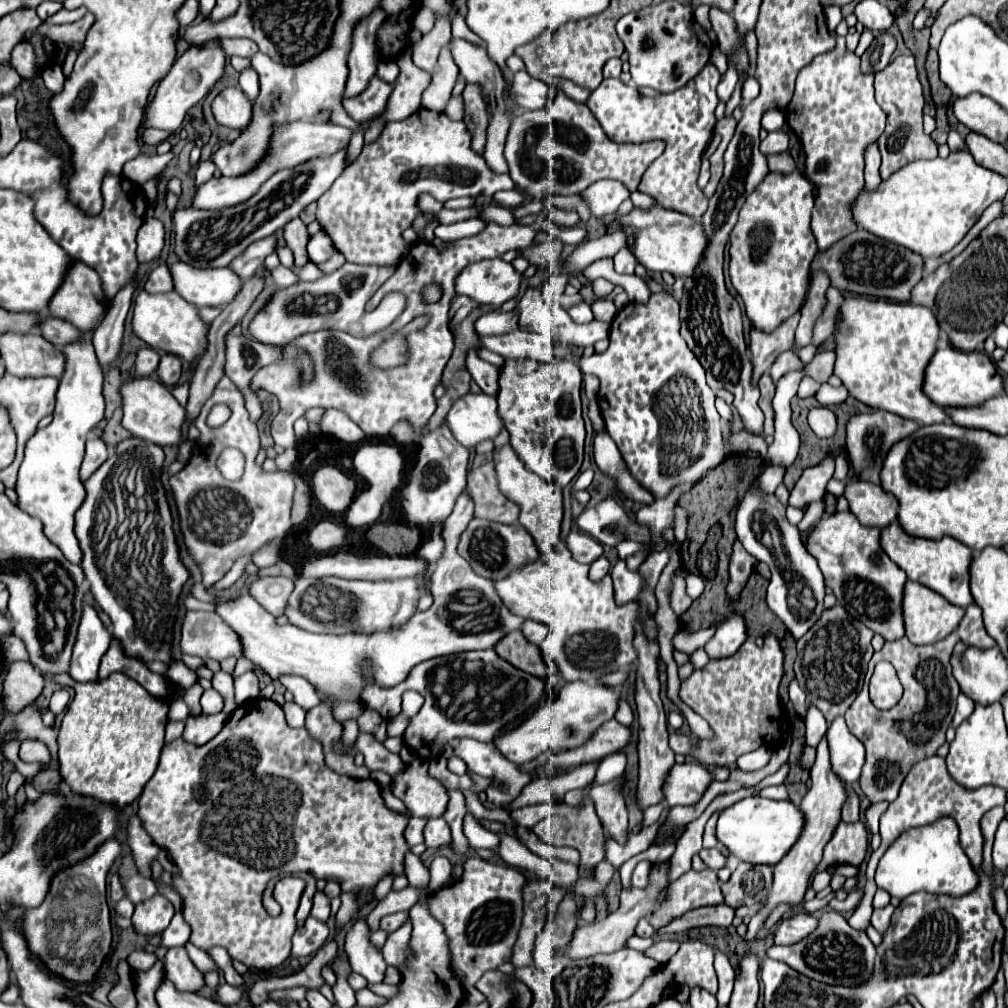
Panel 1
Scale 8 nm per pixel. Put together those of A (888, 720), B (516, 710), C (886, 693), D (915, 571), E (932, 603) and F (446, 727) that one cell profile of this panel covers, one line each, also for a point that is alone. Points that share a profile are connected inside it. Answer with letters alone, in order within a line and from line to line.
A
B F
C
D
E

